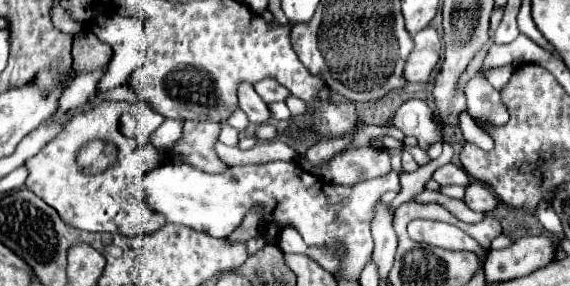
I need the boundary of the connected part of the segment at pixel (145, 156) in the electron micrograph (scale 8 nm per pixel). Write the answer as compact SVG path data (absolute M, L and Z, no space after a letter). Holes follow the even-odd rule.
M102 101L94 107L90 107L84 113L74 115L66 127L50 141L46 143L40 153L30 157L26 161L28 179L26 187L36 193L42 201L52 205L64 223L82 229L82 231L108 231L108 233L120 233L120 235L142 235L152 233L160 229L166 219L158 213L154 213L150 207L146 207L142 193L138 199L126 199L122 189L126 187L126 179L140 181L144 177L144 171L154 169L158 163L162 163L167 154L160 154L161 149L150 145L148 137L150 133L164 121L164 117L148 107L132 105L132 103L118 103L118 101ZM124 113L134 113L138 119L136 137L128 139L118 131L118 121ZM92 139L104 139L106 143L112 143L116 147L116 163L108 167L108 171L98 175L82 175L76 171L76 151L84 147L84 143L90 143Z

